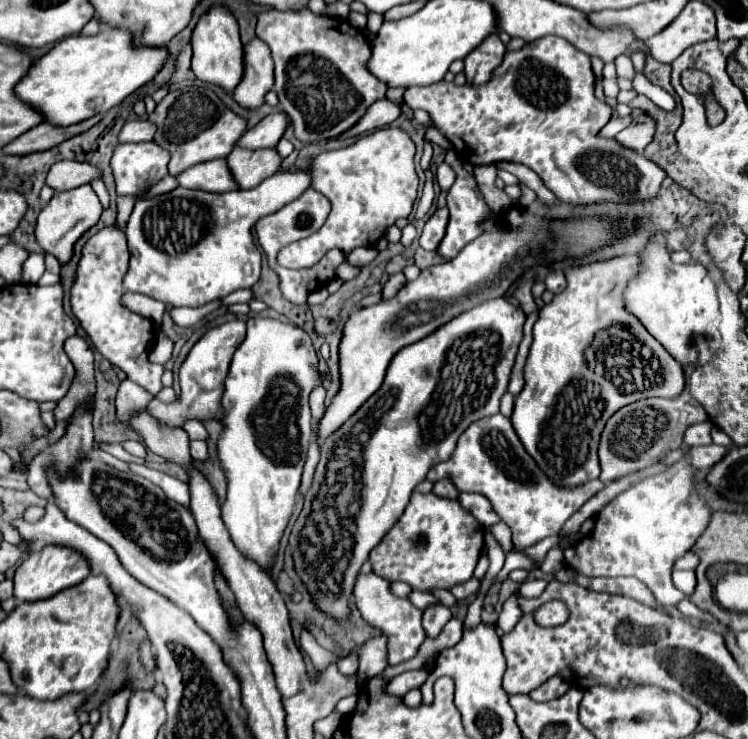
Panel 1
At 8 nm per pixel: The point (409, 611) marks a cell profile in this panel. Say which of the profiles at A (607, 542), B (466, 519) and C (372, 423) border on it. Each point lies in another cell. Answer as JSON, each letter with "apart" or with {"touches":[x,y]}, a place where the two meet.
{"A":"apart","B":{"touches":[380,576]},"C":{"touches":[353,588]}}

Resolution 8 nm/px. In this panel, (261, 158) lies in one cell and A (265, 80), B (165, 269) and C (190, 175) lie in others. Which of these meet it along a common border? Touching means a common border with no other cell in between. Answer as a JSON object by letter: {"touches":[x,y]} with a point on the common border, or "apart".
{"A":"apart","B":{"touches":[260,182]},"C":{"touches":[231,173]}}

